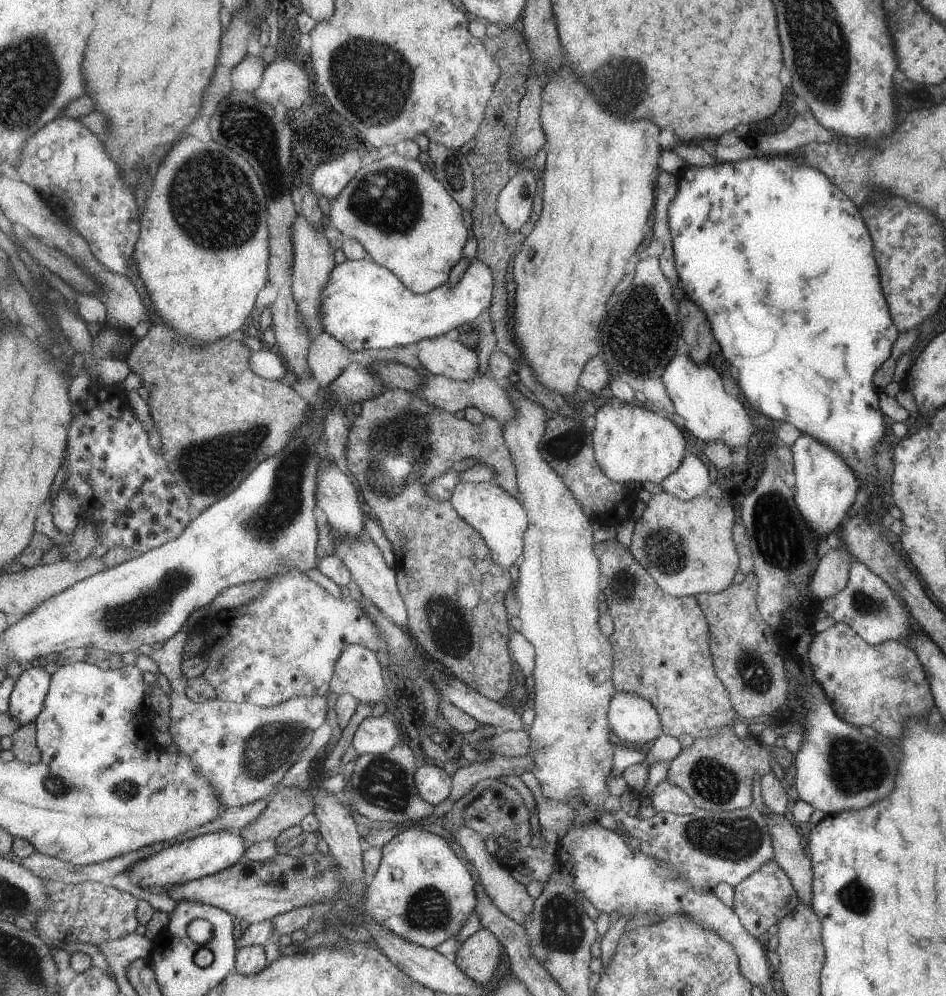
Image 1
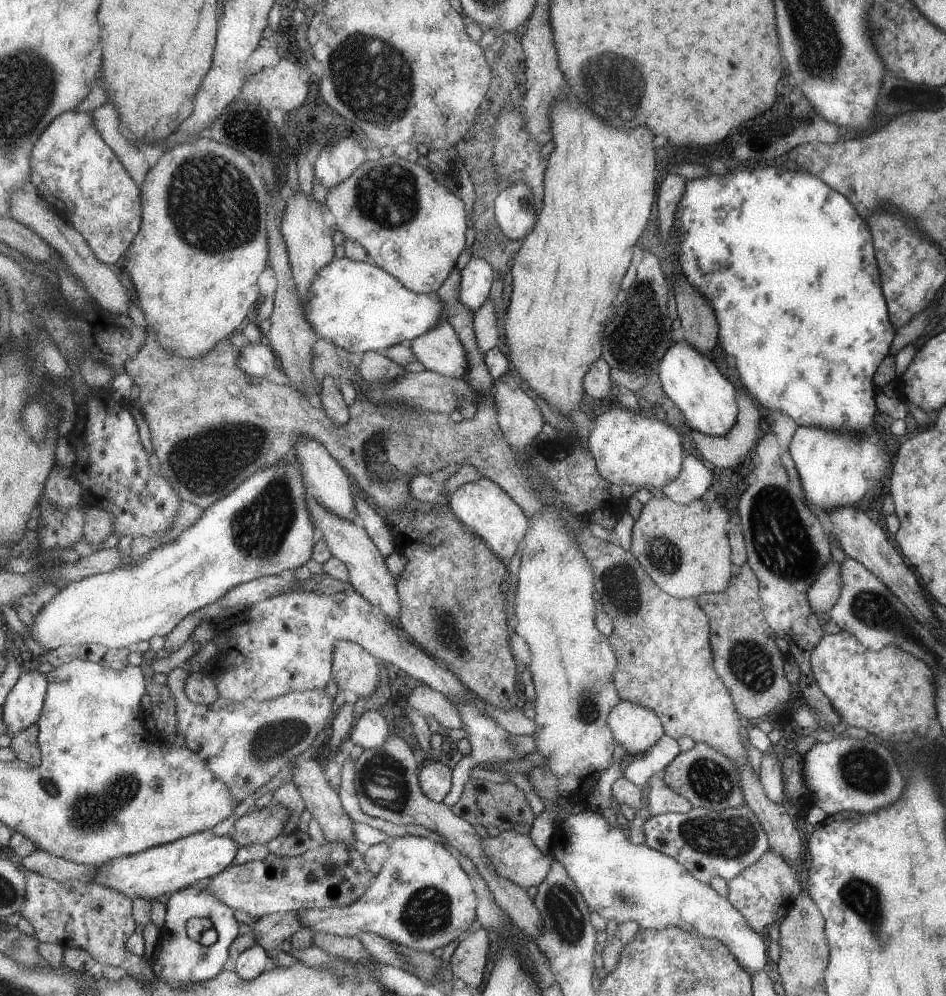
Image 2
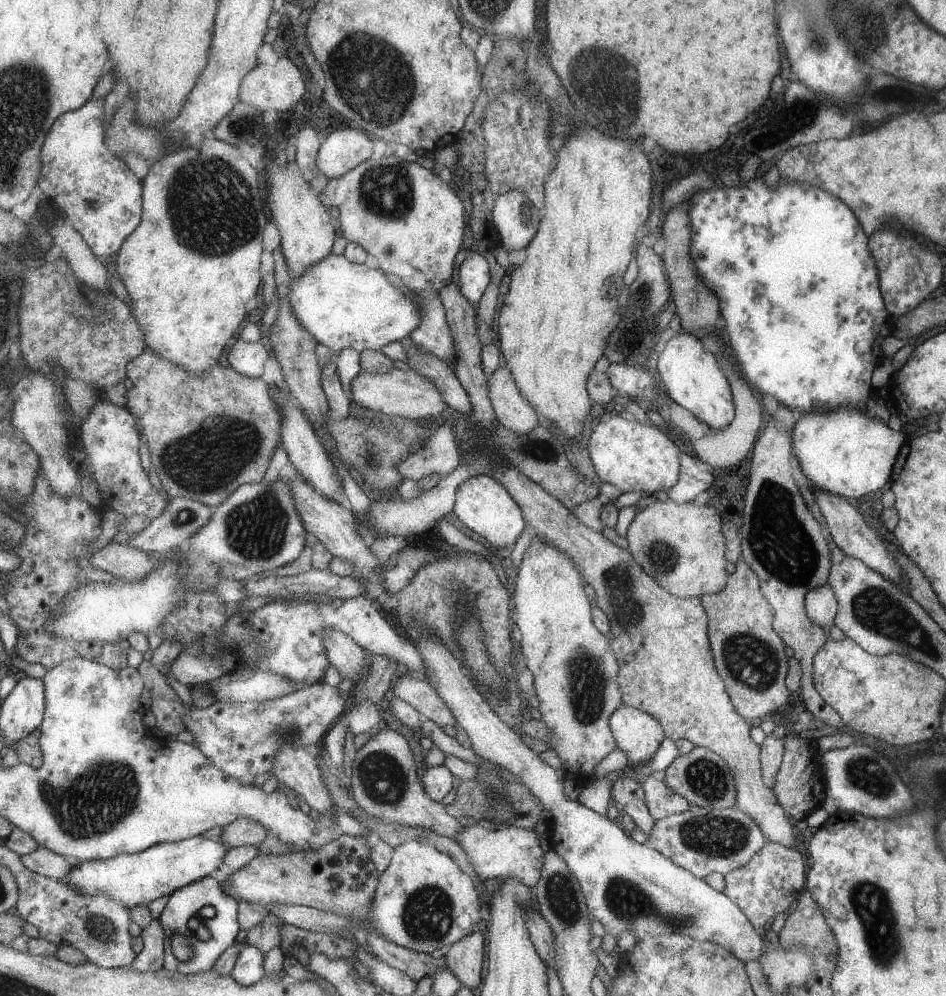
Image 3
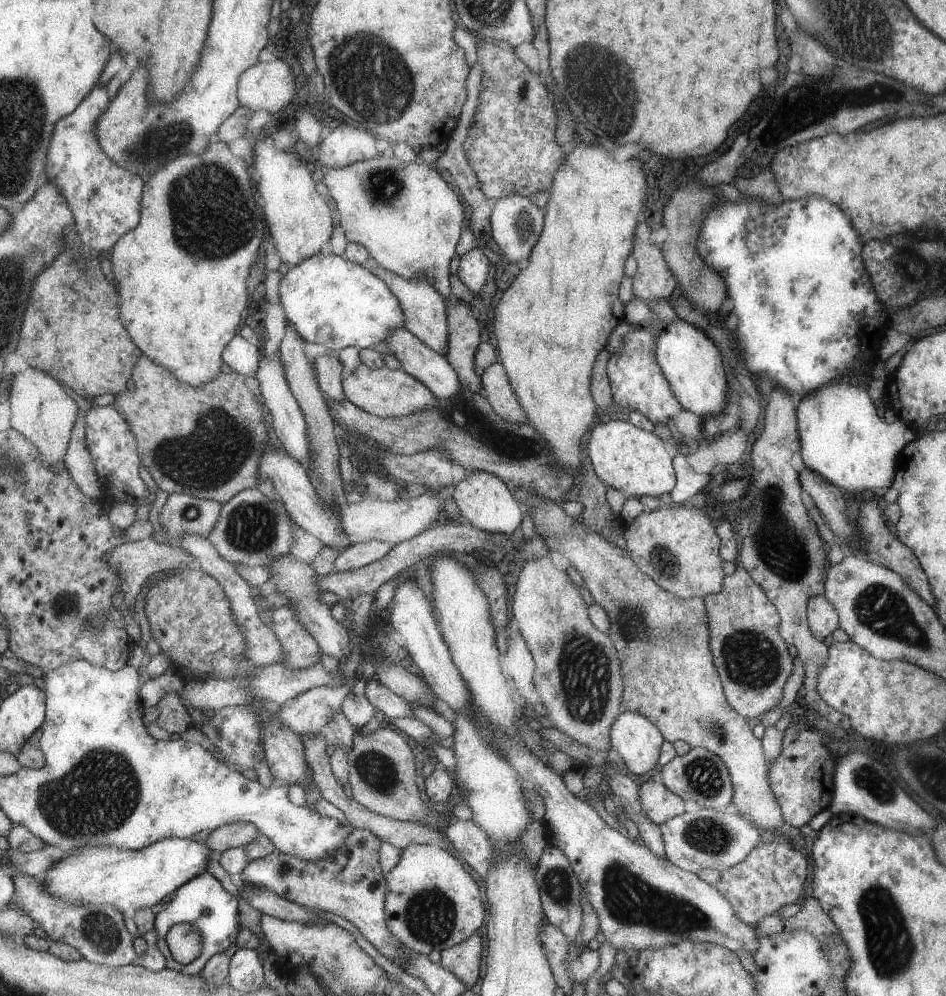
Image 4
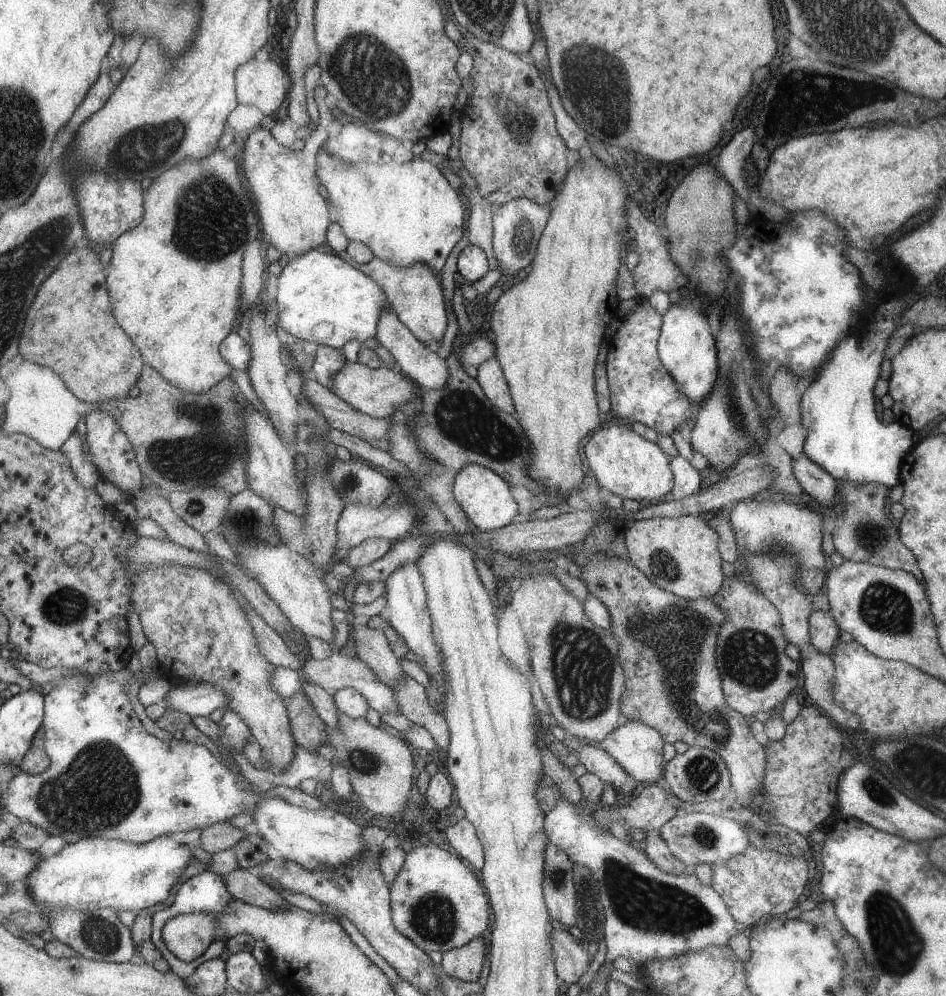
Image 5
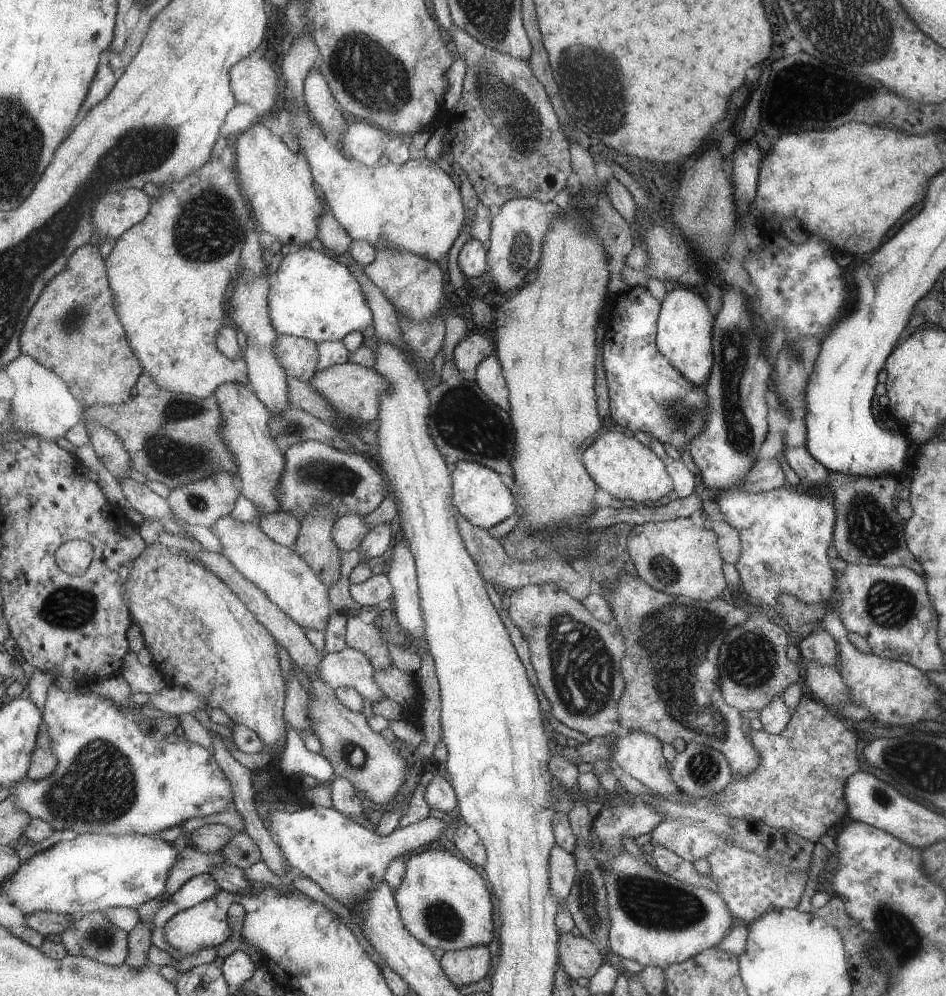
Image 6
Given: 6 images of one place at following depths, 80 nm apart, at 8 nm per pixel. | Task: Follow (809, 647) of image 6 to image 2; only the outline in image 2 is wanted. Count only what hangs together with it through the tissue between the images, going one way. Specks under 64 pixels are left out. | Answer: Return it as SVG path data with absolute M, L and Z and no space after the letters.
M830 561L820 571L818 578L806 594L807 602L810 603L815 616L822 620L827 618L827 613L838 600L840 590L840 565Z

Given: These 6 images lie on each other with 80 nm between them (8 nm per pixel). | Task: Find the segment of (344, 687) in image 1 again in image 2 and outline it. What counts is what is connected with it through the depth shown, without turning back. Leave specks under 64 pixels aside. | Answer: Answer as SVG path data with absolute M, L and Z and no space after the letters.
M350 640L334 642L330 678L340 690L351 690L358 696L373 692L378 678L378 662L364 648Z

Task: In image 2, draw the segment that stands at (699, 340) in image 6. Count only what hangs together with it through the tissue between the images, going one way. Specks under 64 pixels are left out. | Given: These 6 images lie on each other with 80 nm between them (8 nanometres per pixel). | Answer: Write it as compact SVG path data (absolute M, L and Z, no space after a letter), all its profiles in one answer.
M671 343L669 350L662 356L657 376L669 404L681 411L691 430L711 436L725 436L737 422L738 410L733 386L717 372L715 364L707 356L701 356L691 345Z

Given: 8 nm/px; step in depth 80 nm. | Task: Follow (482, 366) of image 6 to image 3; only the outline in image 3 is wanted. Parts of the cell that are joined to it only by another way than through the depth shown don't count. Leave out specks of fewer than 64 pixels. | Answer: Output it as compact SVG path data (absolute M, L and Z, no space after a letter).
M504 364L486 375L486 383L494 416L499 424L520 435L539 424L537 412L518 390L512 374Z

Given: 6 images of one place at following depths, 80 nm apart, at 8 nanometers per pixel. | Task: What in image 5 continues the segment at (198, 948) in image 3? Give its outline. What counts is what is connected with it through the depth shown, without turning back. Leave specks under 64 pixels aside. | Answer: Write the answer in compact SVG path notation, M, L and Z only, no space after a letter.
M203 871L202 873L190 875L190 877L185 881L176 892L172 899L169 901L169 905L163 910L156 912L153 917L153 930L152 930L152 941L157 945L157 948L163 953L164 958L167 960L171 970L182 976L187 980L195 970L199 968L205 961L216 959L224 951L224 940L225 939L215 939L211 941L211 946L207 949L207 952L191 962L182 961L177 958L164 941L163 933L164 926L173 917L177 917L181 913L198 913L201 911L207 911L212 918L215 917L218 920L218 916L222 913L223 909L227 909L230 904L231 896L229 891L226 889L226 884L222 881L220 875L212 873L211 871Z

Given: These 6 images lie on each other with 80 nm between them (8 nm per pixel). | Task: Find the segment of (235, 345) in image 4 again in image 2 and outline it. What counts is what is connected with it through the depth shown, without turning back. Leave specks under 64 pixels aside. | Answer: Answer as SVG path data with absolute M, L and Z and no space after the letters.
M247 343L238 348L238 368L248 375L263 377L269 368L275 366L276 356L265 344Z

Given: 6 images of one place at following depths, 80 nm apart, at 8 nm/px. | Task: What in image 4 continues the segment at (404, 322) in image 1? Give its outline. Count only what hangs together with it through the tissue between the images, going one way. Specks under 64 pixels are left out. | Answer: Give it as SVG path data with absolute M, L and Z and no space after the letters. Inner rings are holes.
M479 247L471 248L460 256L456 271L457 278L470 292L477 295L477 292L487 280L489 263ZM331 252L312 254L298 262L298 265L289 268L279 279L277 292L280 305L284 309L284 318L294 332L308 344L323 345L333 352L346 346L356 346L358 349L373 348L393 329L402 327L404 323L404 314L398 299L378 275Z

